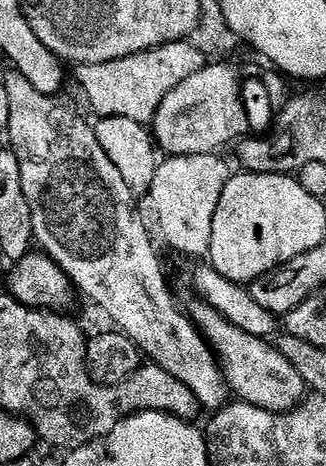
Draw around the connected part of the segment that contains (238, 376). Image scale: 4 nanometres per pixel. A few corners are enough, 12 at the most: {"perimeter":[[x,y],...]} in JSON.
{"perimeter":[[215,306],[190,317],[239,401],[287,414],[306,387],[271,341]]}

